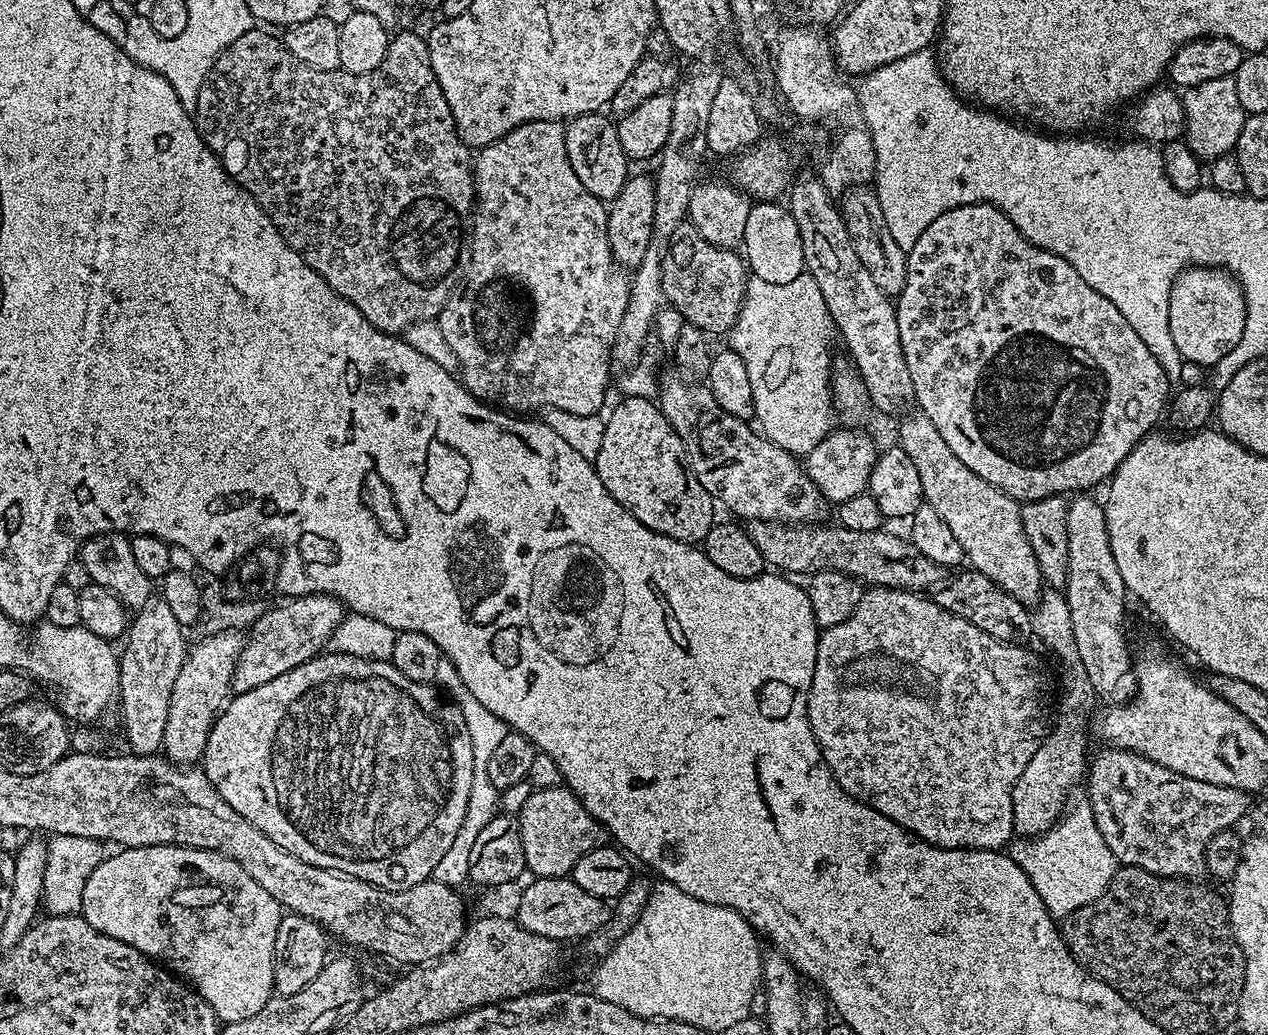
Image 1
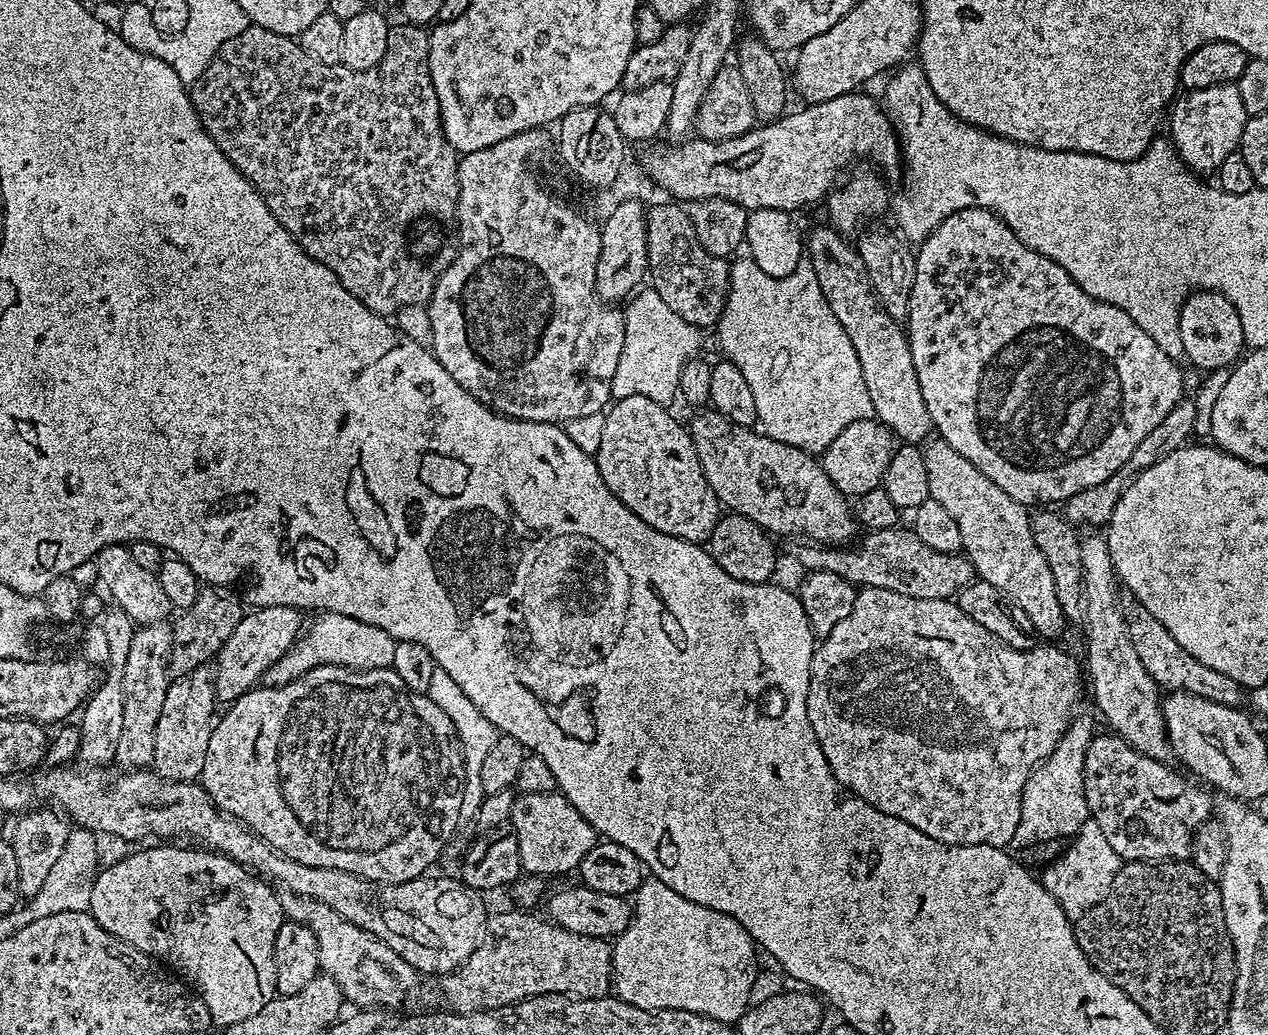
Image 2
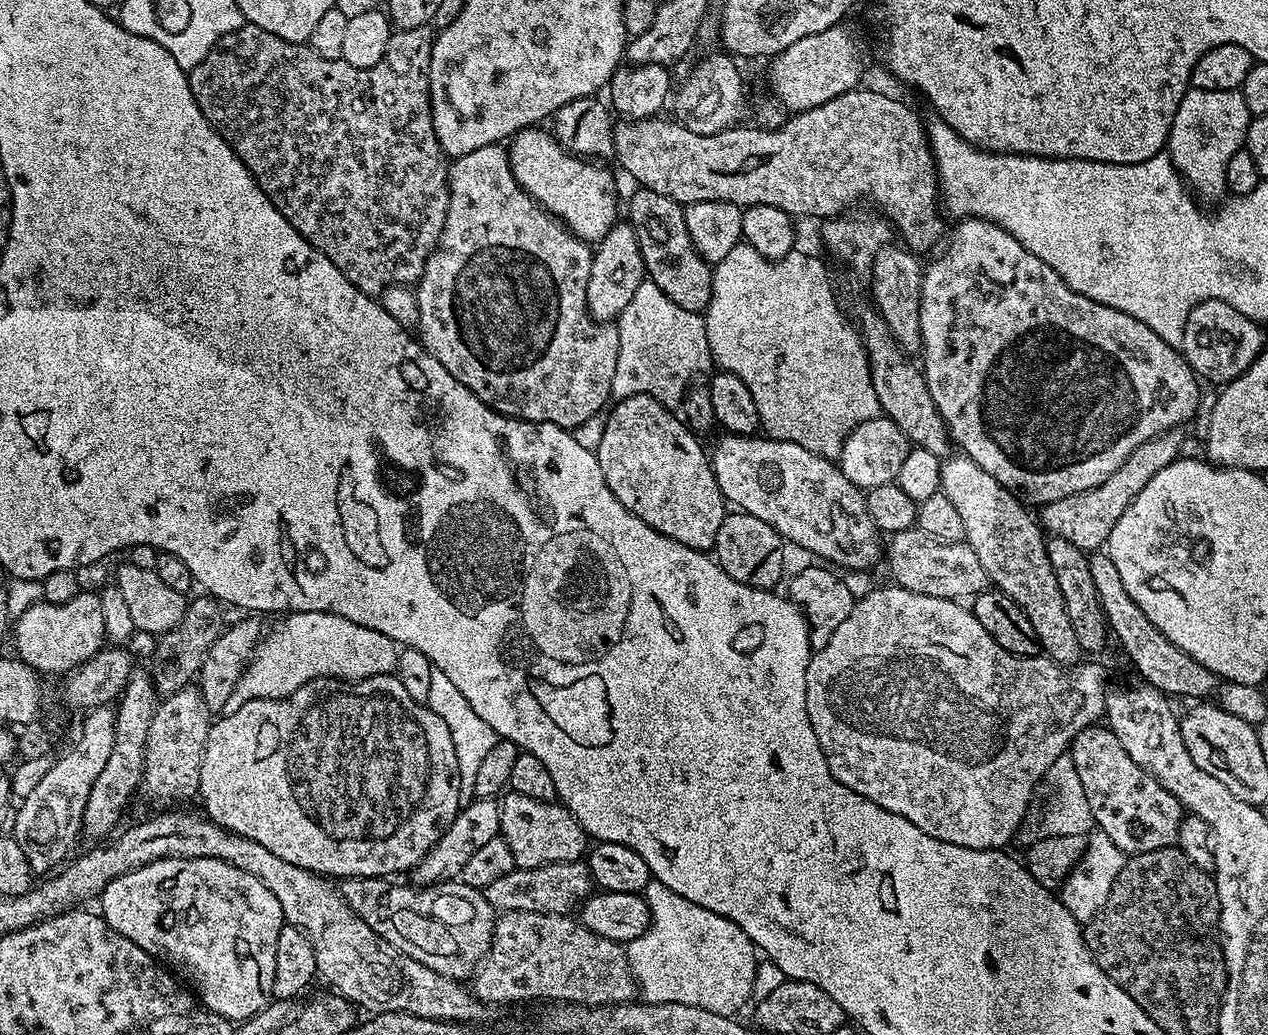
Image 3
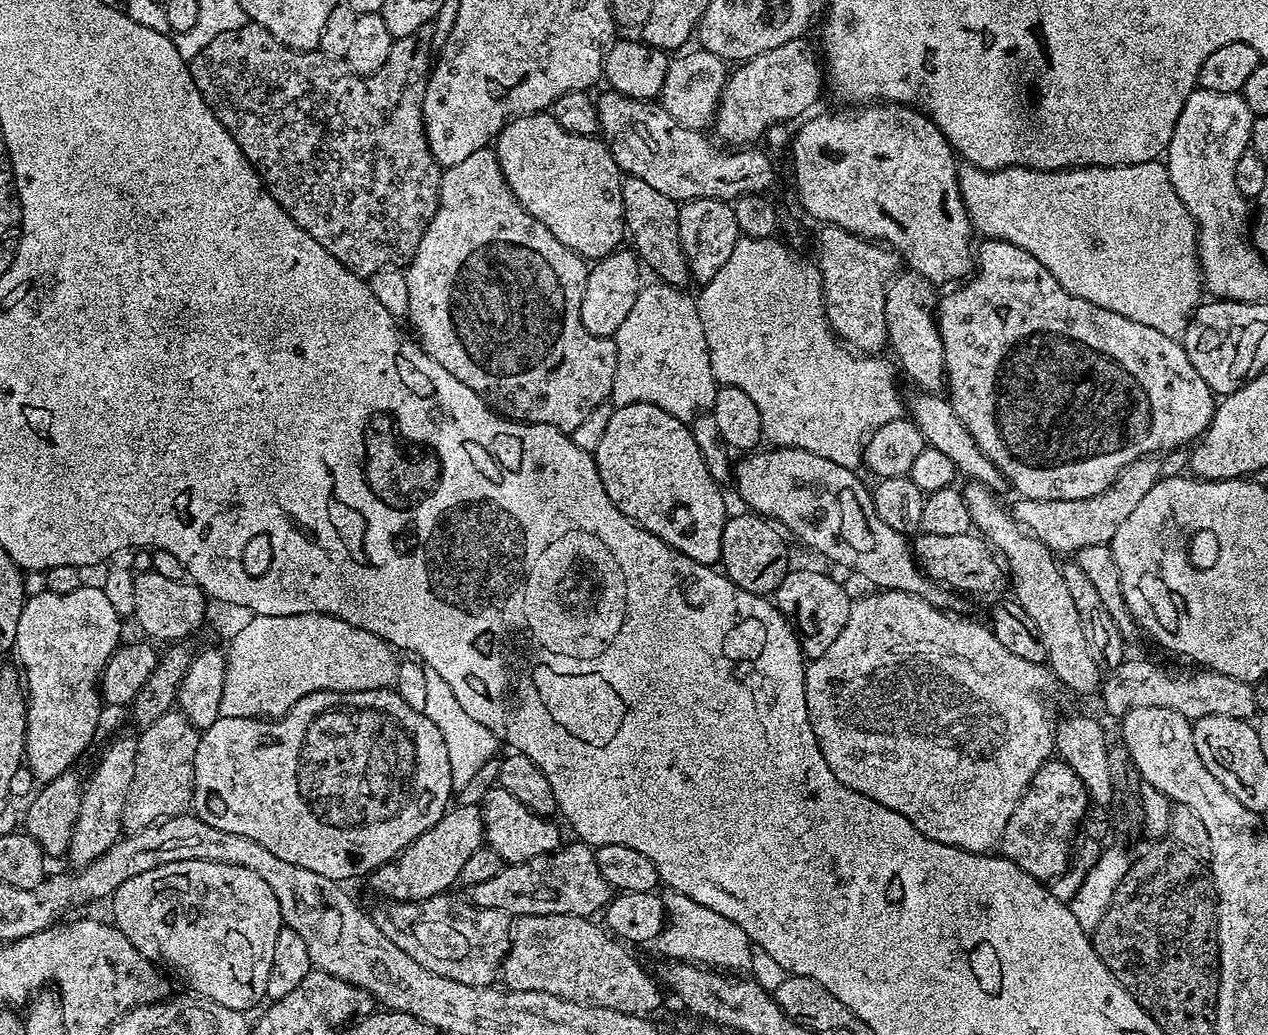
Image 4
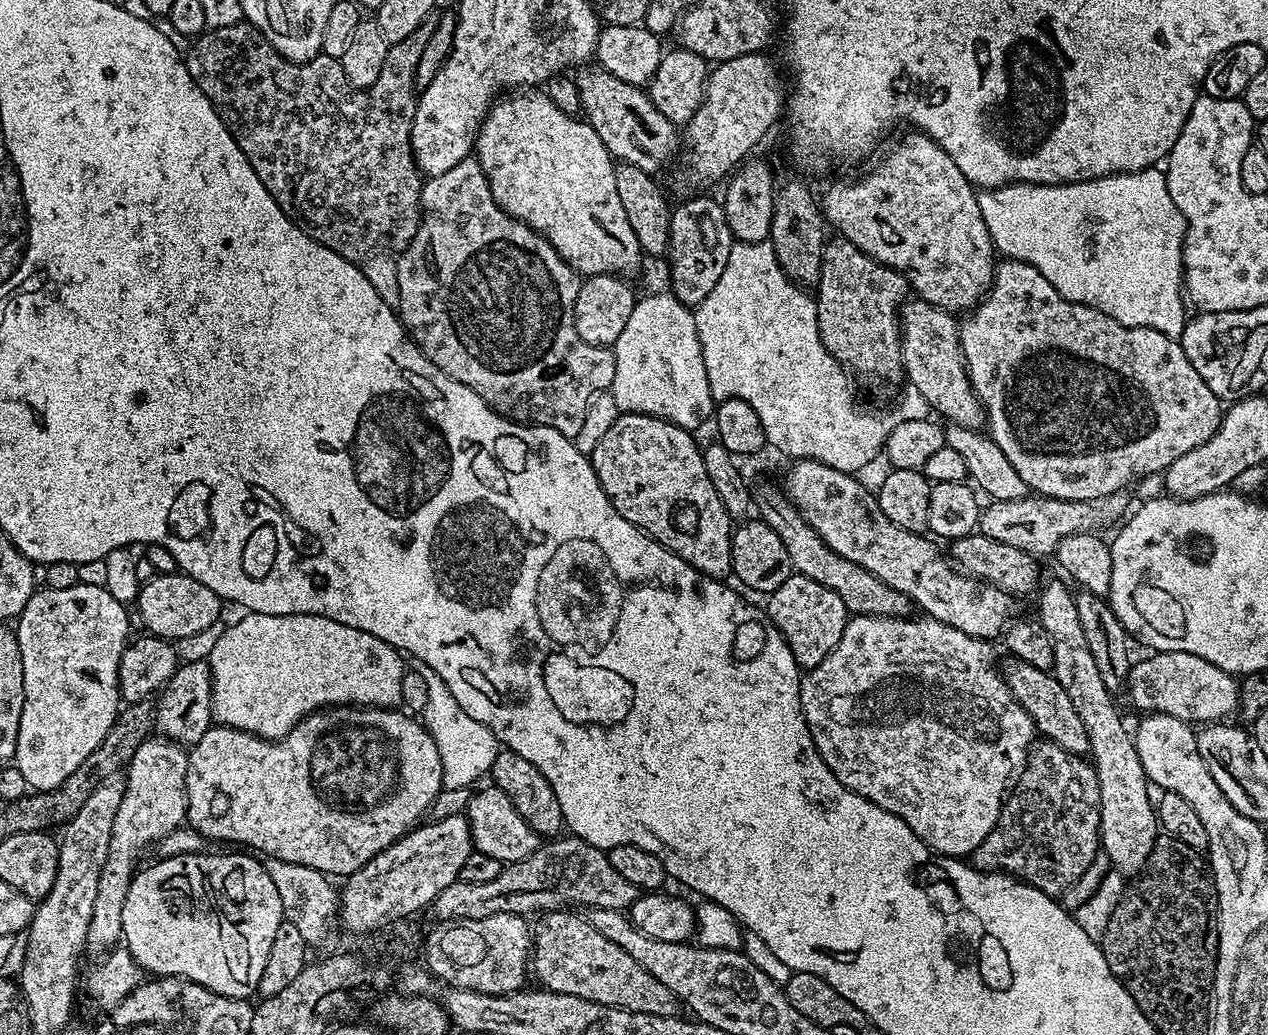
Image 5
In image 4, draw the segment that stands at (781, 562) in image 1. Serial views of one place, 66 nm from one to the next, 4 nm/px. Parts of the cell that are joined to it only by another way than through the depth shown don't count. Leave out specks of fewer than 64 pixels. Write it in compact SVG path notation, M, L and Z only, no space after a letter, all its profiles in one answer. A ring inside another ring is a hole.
M971 531L966 534L924 532L917 535L911 541L911 545L912 555L915 556L916 563L920 565L924 575L949 590L955 590L960 594L963 592L1000 592L1003 588L1005 591L1005 573L997 557L990 551L984 537L979 534L973 534Z

